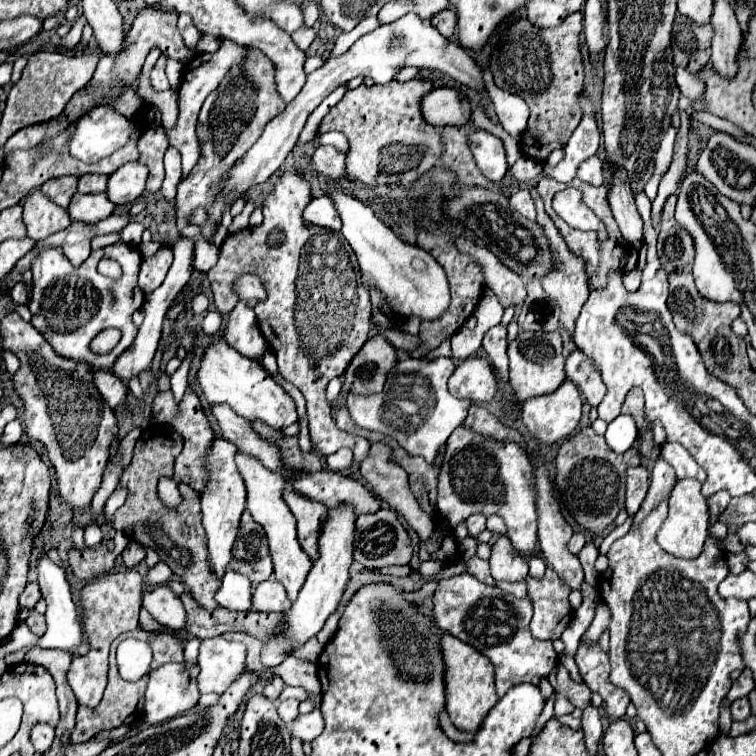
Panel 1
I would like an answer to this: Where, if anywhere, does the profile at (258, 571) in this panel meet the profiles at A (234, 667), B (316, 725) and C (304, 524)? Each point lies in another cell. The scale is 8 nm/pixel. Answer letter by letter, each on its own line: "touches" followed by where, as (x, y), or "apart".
A: apart
B: apart
C: apart

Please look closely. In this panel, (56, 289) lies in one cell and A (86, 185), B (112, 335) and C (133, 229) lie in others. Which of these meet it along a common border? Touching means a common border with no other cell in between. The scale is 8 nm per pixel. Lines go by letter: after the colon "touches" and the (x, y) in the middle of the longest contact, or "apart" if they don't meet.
A: apart
B: touches (112, 348)
C: touches (130, 244)

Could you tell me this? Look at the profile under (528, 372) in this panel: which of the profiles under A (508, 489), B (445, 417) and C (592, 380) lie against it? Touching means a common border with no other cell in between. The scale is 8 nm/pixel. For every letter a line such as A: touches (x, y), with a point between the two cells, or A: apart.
A: apart
B: apart
C: touches (564, 368)

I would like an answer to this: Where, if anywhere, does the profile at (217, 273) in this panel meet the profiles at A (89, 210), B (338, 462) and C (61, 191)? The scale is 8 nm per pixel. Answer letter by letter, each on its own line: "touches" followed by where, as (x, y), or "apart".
A: apart
B: touches (347, 448)
C: apart

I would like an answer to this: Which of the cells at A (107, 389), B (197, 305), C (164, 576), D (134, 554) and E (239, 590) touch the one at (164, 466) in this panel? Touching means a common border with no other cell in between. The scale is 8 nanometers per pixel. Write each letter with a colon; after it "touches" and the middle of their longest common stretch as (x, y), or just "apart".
A: apart
B: apart
C: touches (169, 567)
D: touches (137, 541)
E: touches (214, 594)

